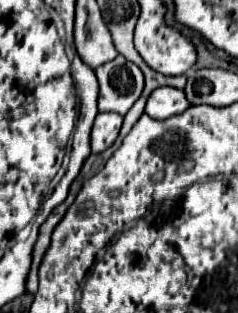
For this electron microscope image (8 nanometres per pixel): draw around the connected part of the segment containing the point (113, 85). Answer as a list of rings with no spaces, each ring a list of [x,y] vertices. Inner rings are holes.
[[[117,55],[113,61],[103,63],[95,69],[99,79],[99,111],[113,111],[125,115],[143,91],[141,69]]]

